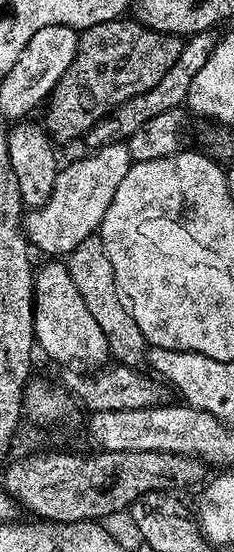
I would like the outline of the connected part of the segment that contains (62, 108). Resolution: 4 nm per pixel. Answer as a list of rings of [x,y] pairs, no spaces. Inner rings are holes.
[[[135,18],[107,20],[83,29],[78,36],[74,62],[46,101],[48,113],[42,119],[43,127],[60,146],[81,139],[97,120],[109,115],[114,102],[129,100],[147,90],[150,82],[162,79],[180,57],[181,47],[177,37],[156,32]]]

